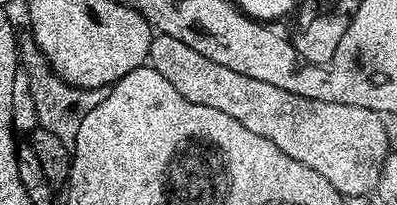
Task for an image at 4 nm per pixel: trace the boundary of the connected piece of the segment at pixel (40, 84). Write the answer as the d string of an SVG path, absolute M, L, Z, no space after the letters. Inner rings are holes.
M22 26L18 33L18 62L21 75L26 80L26 88L30 91L30 100L34 103L34 116L37 127L44 130L52 130L60 142L73 146L76 142L76 134L80 130L80 122L91 110L96 110L100 102L104 102L106 92L101 88L77 88L68 82L64 82L50 69L50 64L44 58L40 46L36 46L34 36L29 27Z

